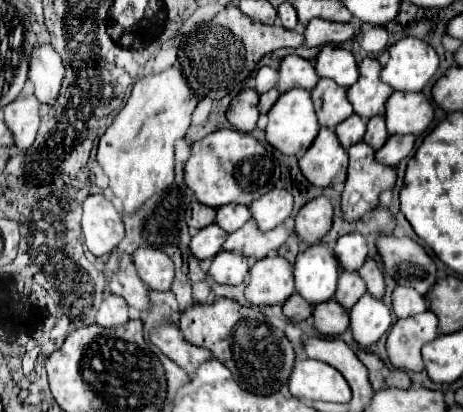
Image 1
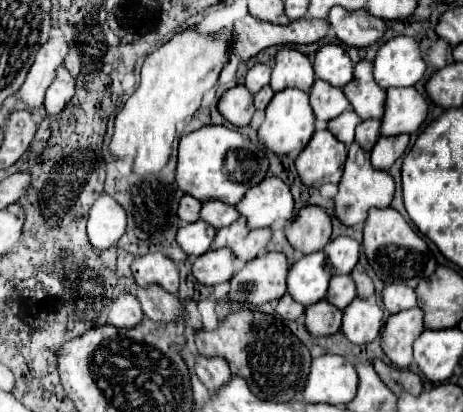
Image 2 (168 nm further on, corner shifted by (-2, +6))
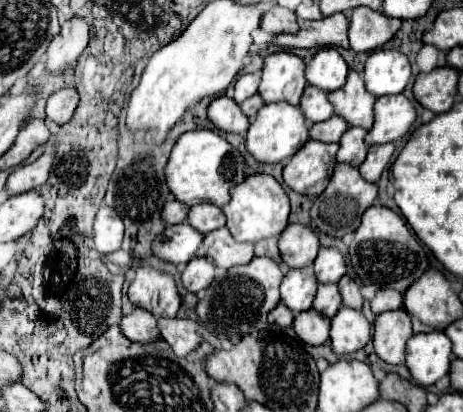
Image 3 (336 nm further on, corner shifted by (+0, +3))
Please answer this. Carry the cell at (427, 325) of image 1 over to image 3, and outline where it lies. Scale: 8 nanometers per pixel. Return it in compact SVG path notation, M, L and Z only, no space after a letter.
M404 309L380 313L374 321L374 351L390 365L404 363L404 347L412 337L412 323Z

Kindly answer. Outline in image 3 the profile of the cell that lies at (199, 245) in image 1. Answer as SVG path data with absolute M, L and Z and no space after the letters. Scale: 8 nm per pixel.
M188 223L172 225L166 227L160 237L156 237L156 241L152 243L152 251L156 253L156 257L162 257L162 261L182 267L194 257L196 249L202 243L202 237L204 235L192 229Z

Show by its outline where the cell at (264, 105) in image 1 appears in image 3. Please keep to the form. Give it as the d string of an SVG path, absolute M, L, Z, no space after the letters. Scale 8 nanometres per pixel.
M254 95L254 97L248 97L242 105L240 105L240 109L242 109L242 113L248 117L248 119L254 119L256 117L256 113L258 113L258 109L264 105L264 101L260 99L260 95Z

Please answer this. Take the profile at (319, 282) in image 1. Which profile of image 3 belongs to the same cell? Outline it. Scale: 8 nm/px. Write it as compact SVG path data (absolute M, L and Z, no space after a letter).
M312 267L290 269L290 271L286 271L282 285L280 285L282 301L288 309L292 309L292 313L306 311L312 307L316 287L318 287L318 281L314 277Z

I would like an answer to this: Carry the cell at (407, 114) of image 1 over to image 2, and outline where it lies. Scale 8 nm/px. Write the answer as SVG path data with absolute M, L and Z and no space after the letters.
M388 88L382 136L416 132L428 114L428 102L416 88Z

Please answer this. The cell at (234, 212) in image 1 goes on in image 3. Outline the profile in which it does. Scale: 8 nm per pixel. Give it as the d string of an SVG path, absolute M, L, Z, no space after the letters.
M200 203L200 205L190 207L190 213L188 213L186 221L196 231L208 233L208 231L214 231L218 227L224 227L226 217L224 217L224 213L222 213L220 207L212 205L212 203Z

